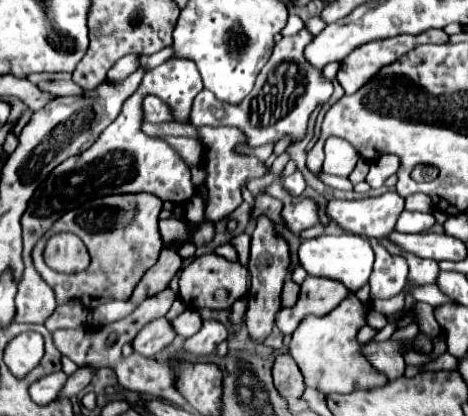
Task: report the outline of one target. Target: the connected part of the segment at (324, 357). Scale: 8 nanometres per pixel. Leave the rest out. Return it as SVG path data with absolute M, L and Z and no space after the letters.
M349 294L329 314L321 318L307 316L301 320L301 324L293 332L289 352L305 378L305 386L315 388L327 396L331 392L345 394L359 388L375 388L387 382L387 378L375 372L371 364L361 356L361 346L355 340L361 326L367 324L367 312L369 308L361 300L357 300L355 294Z

